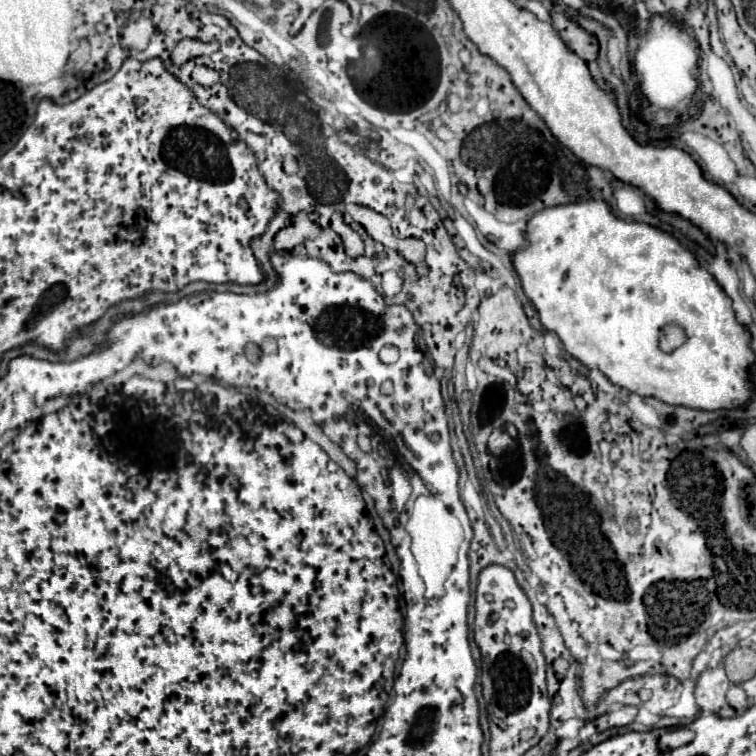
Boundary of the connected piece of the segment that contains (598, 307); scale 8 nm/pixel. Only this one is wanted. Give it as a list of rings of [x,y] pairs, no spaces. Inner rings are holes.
[[[583,201],[583,203],[569,203],[569,205],[559,205],[559,207],[545,207],[543,211],[535,213],[529,221],[527,221],[527,245],[523,249],[513,251],[513,267],[521,279],[521,287],[525,291],[525,295],[529,297],[529,301],[533,303],[541,325],[547,331],[553,331],[565,351],[575,357],[577,361],[581,361],[585,367],[593,369],[597,367],[613,385],[623,387],[635,395],[641,397],[655,397],[659,401],[665,401],[669,405],[685,405],[691,409],[705,409],[705,411],[717,411],[717,409],[731,409],[733,403],[741,403],[741,399],[745,399],[745,395],[749,395],[749,391],[753,391],[753,387],[749,387],[749,383],[745,383],[745,367],[749,367],[749,363],[753,363],[753,351],[749,345],[749,333],[743,325],[735,323],[735,313],[731,309],[731,299],[725,295],[725,291],[719,287],[719,283],[707,273],[705,267],[697,267],[697,261],[693,257],[693,253],[689,253],[685,247],[679,245],[679,241],[647,223],[637,223],[637,221],[625,221],[619,219],[611,213],[611,209],[607,207],[605,201]],[[667,327],[679,327],[685,333],[685,341],[681,347],[665,353],[659,347],[661,335],[665,333]]]

